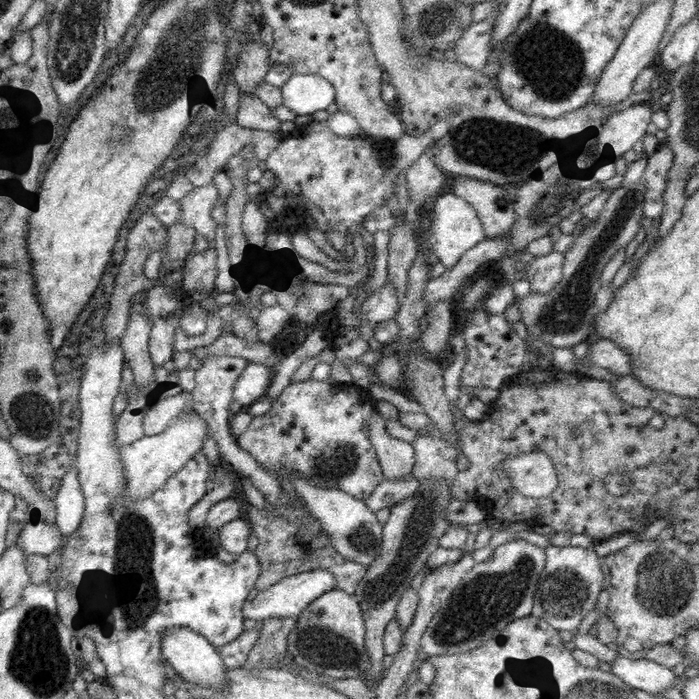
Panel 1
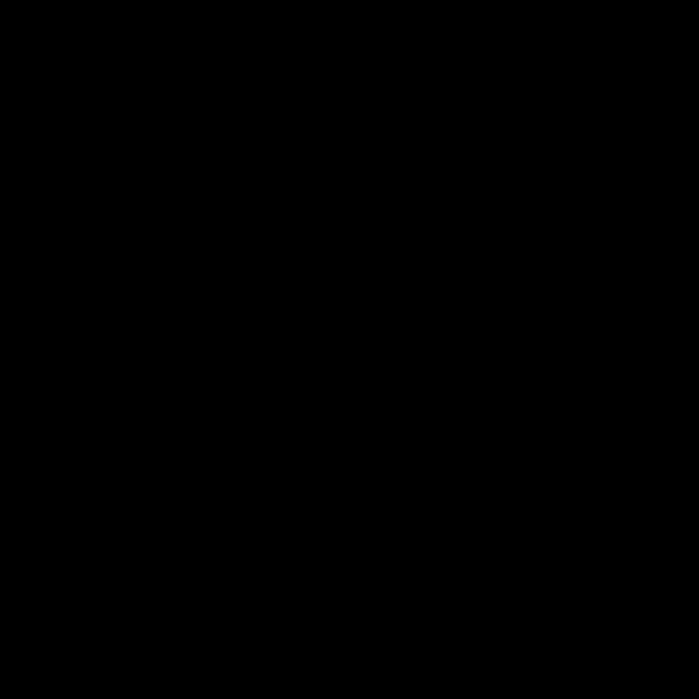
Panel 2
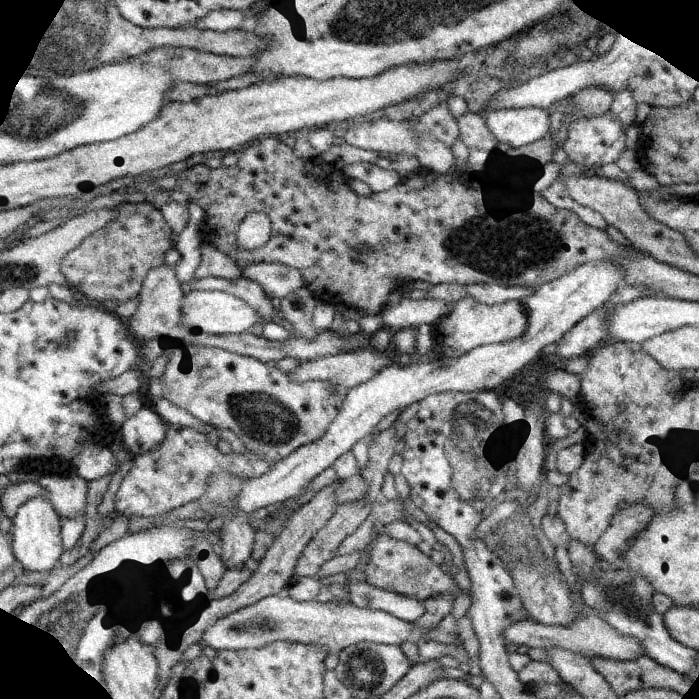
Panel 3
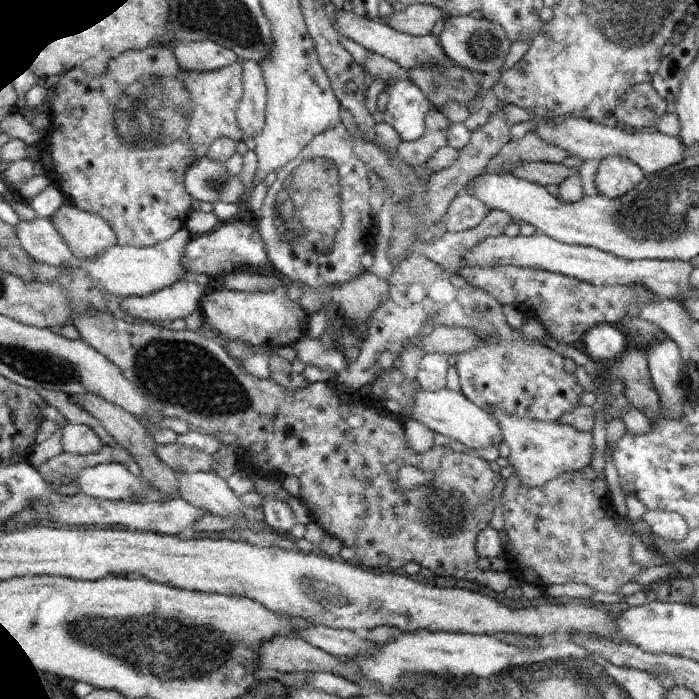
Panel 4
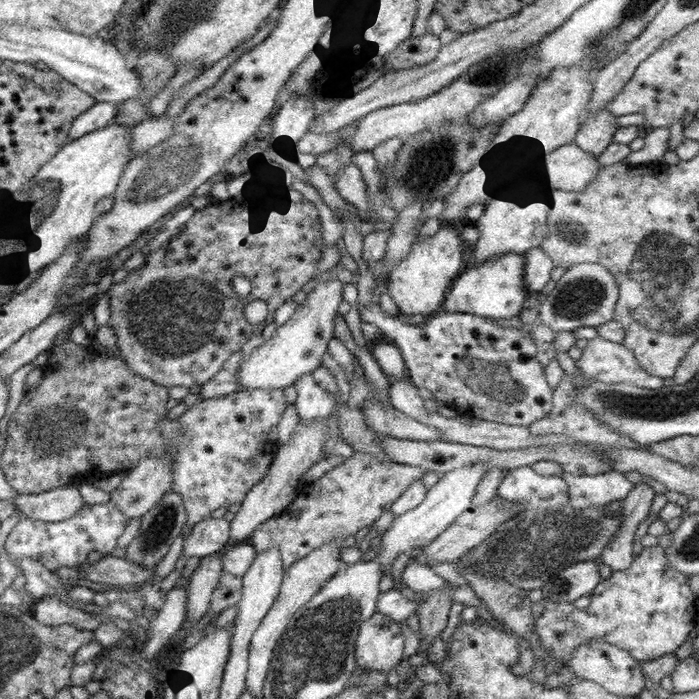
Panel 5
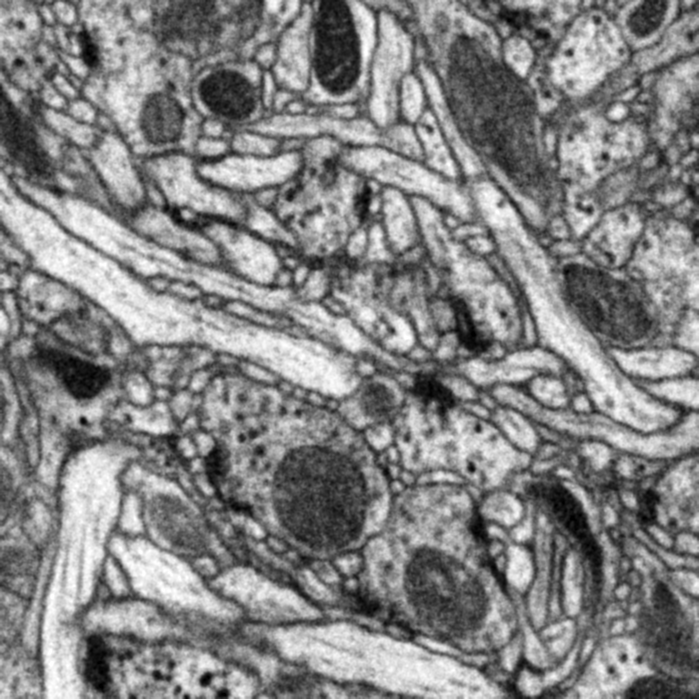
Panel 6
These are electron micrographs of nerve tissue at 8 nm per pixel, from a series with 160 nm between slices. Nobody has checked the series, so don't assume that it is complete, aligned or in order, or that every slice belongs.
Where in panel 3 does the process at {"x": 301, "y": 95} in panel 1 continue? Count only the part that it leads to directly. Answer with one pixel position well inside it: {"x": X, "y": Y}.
{"x": 516, "y": 128}

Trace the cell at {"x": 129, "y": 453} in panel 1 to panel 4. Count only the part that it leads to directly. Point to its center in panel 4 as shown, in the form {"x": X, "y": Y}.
{"x": 444, "y": 411}

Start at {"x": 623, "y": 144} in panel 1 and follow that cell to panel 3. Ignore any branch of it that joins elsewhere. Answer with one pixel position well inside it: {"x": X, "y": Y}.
{"x": 690, "y": 347}

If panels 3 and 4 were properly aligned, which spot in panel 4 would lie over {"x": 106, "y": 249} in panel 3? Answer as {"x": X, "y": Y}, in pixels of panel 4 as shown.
{"x": 560, "y": 534}

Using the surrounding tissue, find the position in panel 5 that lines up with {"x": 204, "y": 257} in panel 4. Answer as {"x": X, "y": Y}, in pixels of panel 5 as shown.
{"x": 508, "y": 255}

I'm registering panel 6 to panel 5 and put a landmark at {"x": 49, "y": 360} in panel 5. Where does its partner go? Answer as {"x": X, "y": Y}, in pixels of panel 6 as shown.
{"x": 377, "y": 611}

